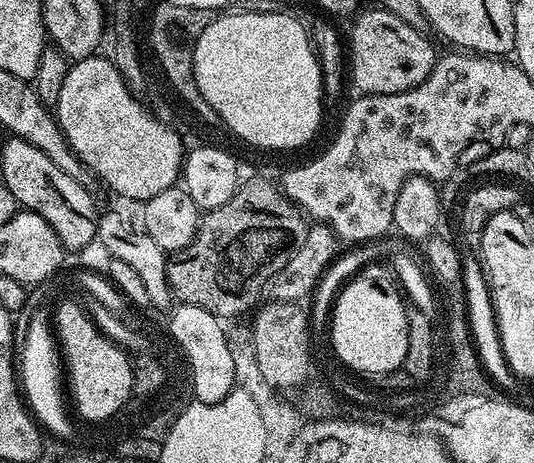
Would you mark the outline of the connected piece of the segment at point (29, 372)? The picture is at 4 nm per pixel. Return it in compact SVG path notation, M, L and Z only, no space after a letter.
M39 309L29 320L25 336L21 338L19 353L19 382L26 405L31 410L35 420L50 434L66 440L67 416L61 412L59 392L57 392L57 370L61 366L61 356L54 336L53 324L49 310Z

